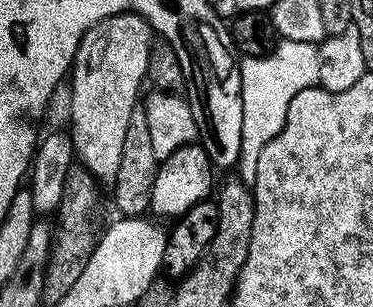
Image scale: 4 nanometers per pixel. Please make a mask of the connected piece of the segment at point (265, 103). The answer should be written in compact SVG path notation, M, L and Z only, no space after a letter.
M285 39L277 42L269 54L241 58L239 64L242 81L242 149L238 171L241 176L252 177L256 174L262 149L269 147L272 138L283 129L290 101L294 101L302 89L319 84L320 53L315 43Z

